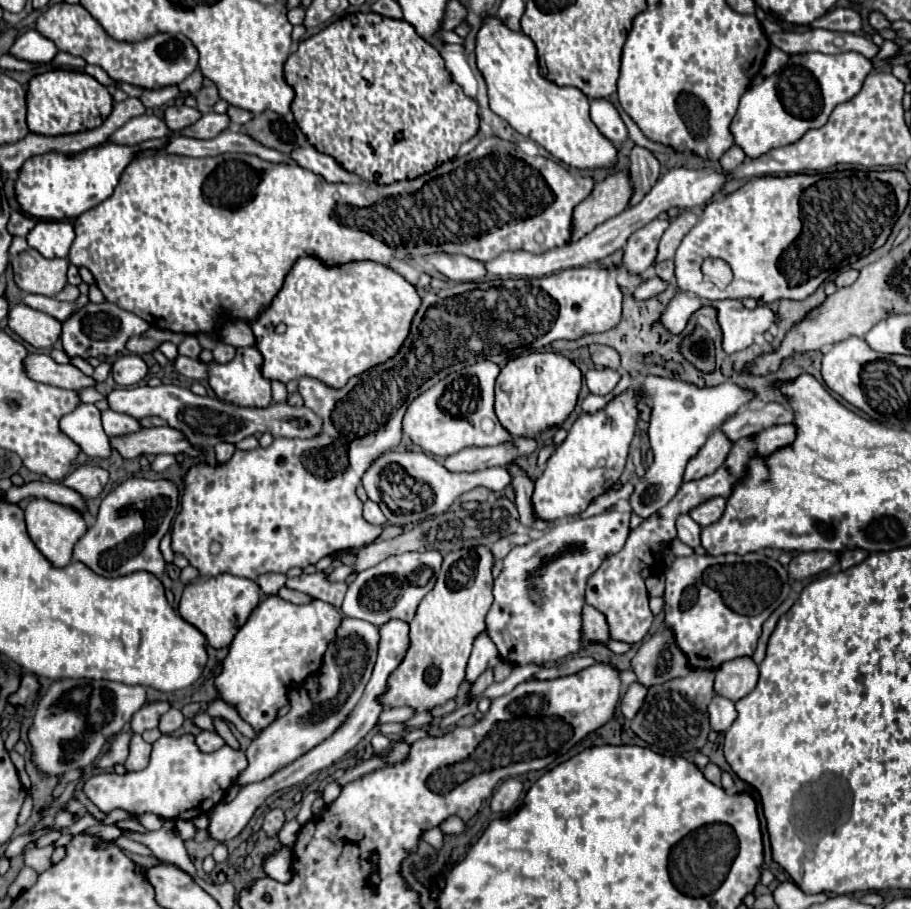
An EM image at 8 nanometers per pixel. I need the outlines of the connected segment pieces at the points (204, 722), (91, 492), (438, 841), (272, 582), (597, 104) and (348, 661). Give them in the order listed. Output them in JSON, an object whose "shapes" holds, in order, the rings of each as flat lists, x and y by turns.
{"shapes":[[[197,713,193,719,193,725,199,727,201,731,215,731,215,725,213,725,213,717,207,715,207,713]],[[83,465,83,467,75,469,71,475,67,475,63,479,63,485,77,491,85,499,95,499,101,495,107,479,109,479,109,473,105,469,93,467,93,465]],[[439,827,427,829,427,831,423,833,423,839,425,839,429,845,433,845,435,849,441,849,441,845,443,845,443,833,441,833]],[[263,573,257,577,257,585,267,595,275,595,285,585,286,581,287,576,281,573]],[[607,99,591,101,591,121,597,125,601,135,607,137,611,143,623,143,629,137,621,115]],[[345,617,341,619,341,625,337,627,335,639,329,643,323,665,319,673,319,693,315,697,309,697,305,689,293,689,289,691,289,711,287,715,275,719,269,727,265,727,255,741,251,741,247,753,247,769,237,775,233,785,245,787,249,783,259,783,267,777,271,777,275,771,287,767,319,743,323,743,329,735,333,735,341,723,349,717,357,701,361,699,365,685,373,673,373,663,377,661,377,635,379,627,365,623,363,619]]]}

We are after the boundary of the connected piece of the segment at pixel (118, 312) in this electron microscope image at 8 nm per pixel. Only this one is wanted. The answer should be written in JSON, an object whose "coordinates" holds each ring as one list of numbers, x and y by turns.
{"coordinates":[[89,303,83,309,79,309,77,313,71,315,71,319,67,319,63,323,63,349,69,357,109,357,109,355,117,355,125,349,125,343,129,337,133,335,141,335,149,329,149,323,143,321,141,317,113,305,113,303]]}

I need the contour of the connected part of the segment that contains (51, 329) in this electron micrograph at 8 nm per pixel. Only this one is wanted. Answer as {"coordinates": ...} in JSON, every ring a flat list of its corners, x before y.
{"coordinates":[[25,303,9,311,9,329,37,349,51,349,61,335,61,323,55,317,31,309]]}

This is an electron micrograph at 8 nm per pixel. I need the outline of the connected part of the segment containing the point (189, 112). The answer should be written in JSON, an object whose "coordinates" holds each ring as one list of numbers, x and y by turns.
{"coordinates":[[173,105,173,107,167,107,167,111,165,111,165,123,171,131,181,131,181,129,193,125,199,117,201,117,201,113,187,105,181,105,181,107]]}

